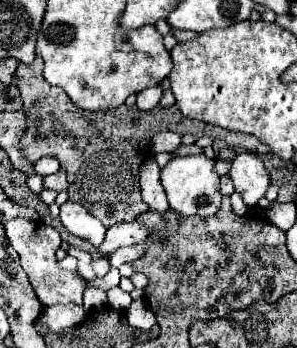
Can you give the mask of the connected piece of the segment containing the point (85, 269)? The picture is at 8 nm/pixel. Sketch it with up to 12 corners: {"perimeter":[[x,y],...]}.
{"perimeter":[[69,246],[67,254],[79,260],[79,274],[95,278],[89,252]]}

